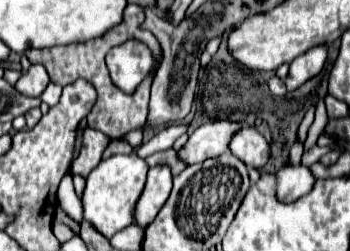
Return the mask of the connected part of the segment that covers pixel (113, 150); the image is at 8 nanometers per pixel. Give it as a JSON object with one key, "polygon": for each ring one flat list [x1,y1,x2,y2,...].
{"polygon":[[115,138,113,142,109,142,103,158,109,158,109,156,115,156,115,154,131,154,131,144,127,144,125,140,121,138]]}

